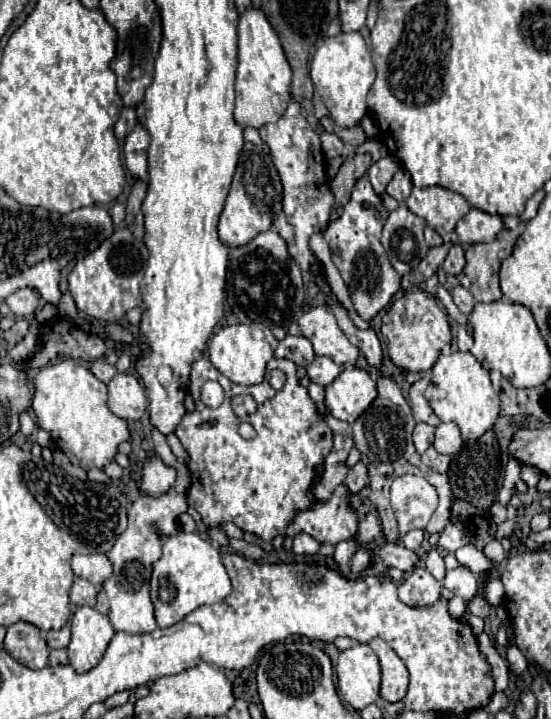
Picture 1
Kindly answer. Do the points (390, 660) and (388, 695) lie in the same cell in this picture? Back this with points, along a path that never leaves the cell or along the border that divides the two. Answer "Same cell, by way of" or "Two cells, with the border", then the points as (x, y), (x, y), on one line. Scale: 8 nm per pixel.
Same cell, by way of (397, 676)

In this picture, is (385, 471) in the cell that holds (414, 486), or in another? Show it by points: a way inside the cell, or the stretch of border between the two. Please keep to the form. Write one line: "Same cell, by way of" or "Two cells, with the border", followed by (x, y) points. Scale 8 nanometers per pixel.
Two cells, with the border (398, 522), (390, 504), (390, 488), (393, 481), (401, 475), (411, 474), (426, 477), (427, 481), (435, 487), (438, 493), (438, 507), (434, 514)

